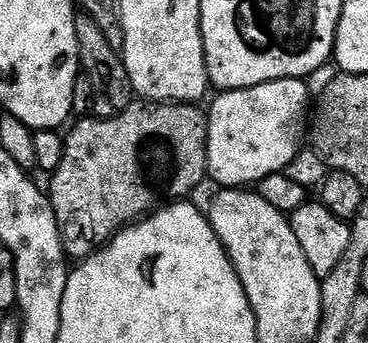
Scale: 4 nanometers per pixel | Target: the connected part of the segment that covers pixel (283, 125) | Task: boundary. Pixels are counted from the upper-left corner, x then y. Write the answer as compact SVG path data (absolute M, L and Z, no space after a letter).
M304 79L300 80L272 80L266 84L259 86L251 86L250 88L240 88L234 92L222 91L217 94L213 100L213 105L207 108L209 117L209 137L207 138L207 158L209 159L209 170L207 173L210 181L221 184L222 189L226 188L245 188L246 186L255 186L263 178L267 178L276 172L284 172L285 167L291 162L291 158L295 158L295 154L302 151L304 142L307 140L307 129L311 124L311 97L309 94L309 85Z

